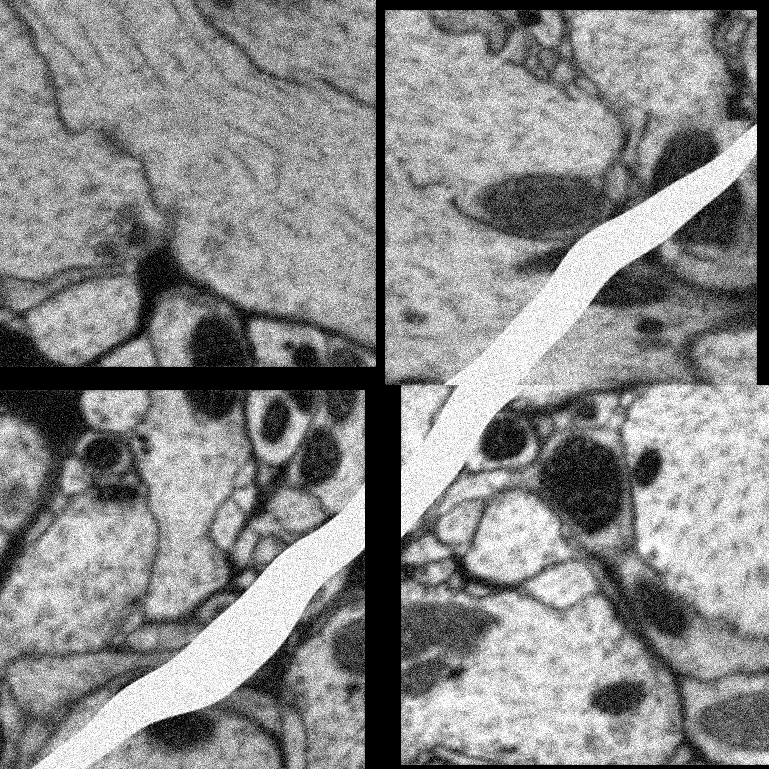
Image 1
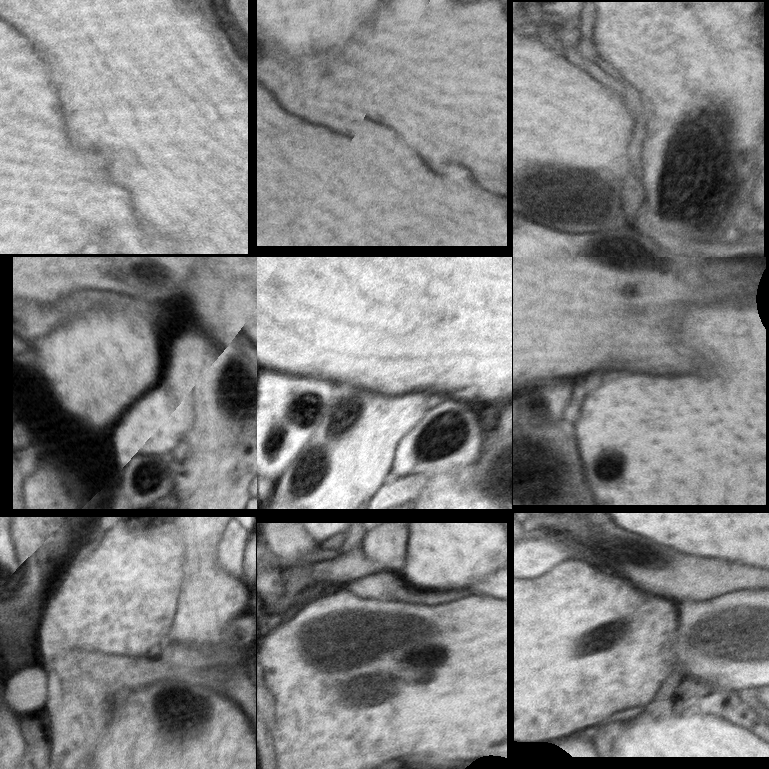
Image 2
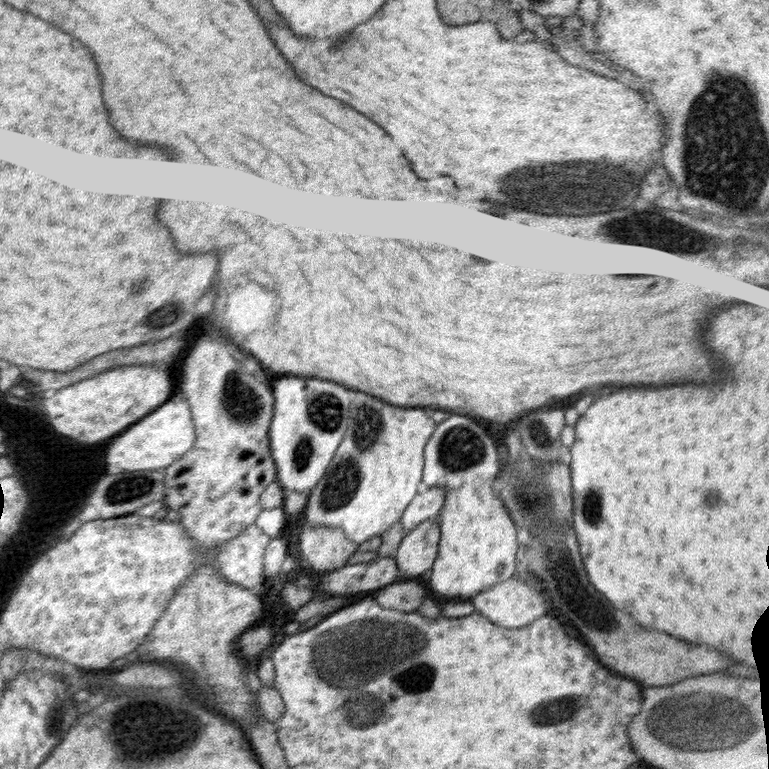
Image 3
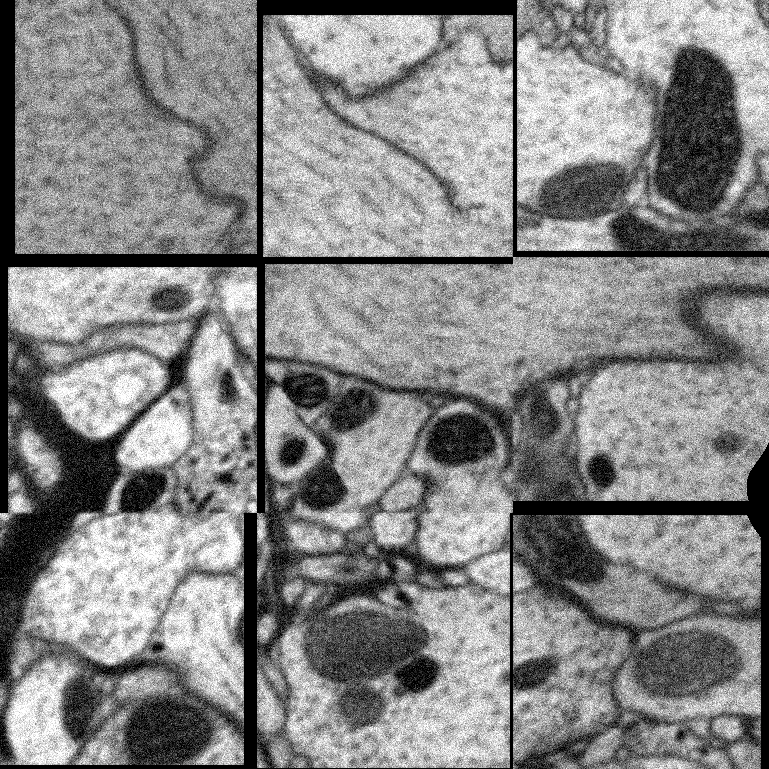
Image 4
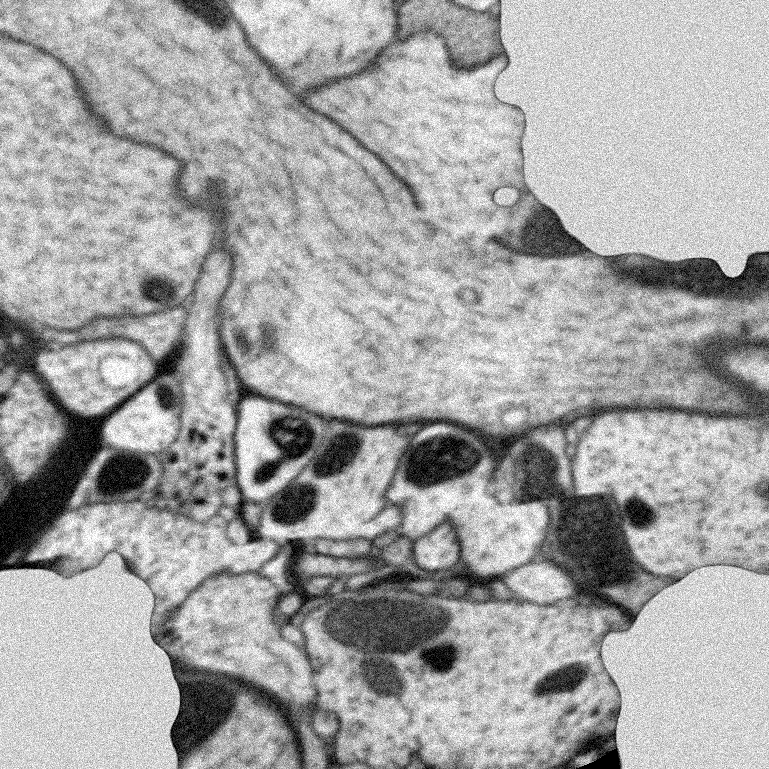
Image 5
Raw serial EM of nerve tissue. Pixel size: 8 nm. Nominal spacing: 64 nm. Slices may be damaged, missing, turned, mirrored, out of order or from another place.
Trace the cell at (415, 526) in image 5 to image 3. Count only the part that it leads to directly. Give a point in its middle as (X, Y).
(429, 505)

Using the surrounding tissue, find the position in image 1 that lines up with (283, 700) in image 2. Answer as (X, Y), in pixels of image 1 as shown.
(311, 709)

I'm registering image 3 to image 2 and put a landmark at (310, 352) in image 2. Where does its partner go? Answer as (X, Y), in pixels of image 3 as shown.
(314, 350)

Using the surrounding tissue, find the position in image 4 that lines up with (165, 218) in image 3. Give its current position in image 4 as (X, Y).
(185, 160)

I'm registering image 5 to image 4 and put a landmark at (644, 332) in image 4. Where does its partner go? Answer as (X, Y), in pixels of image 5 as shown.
(644, 379)

